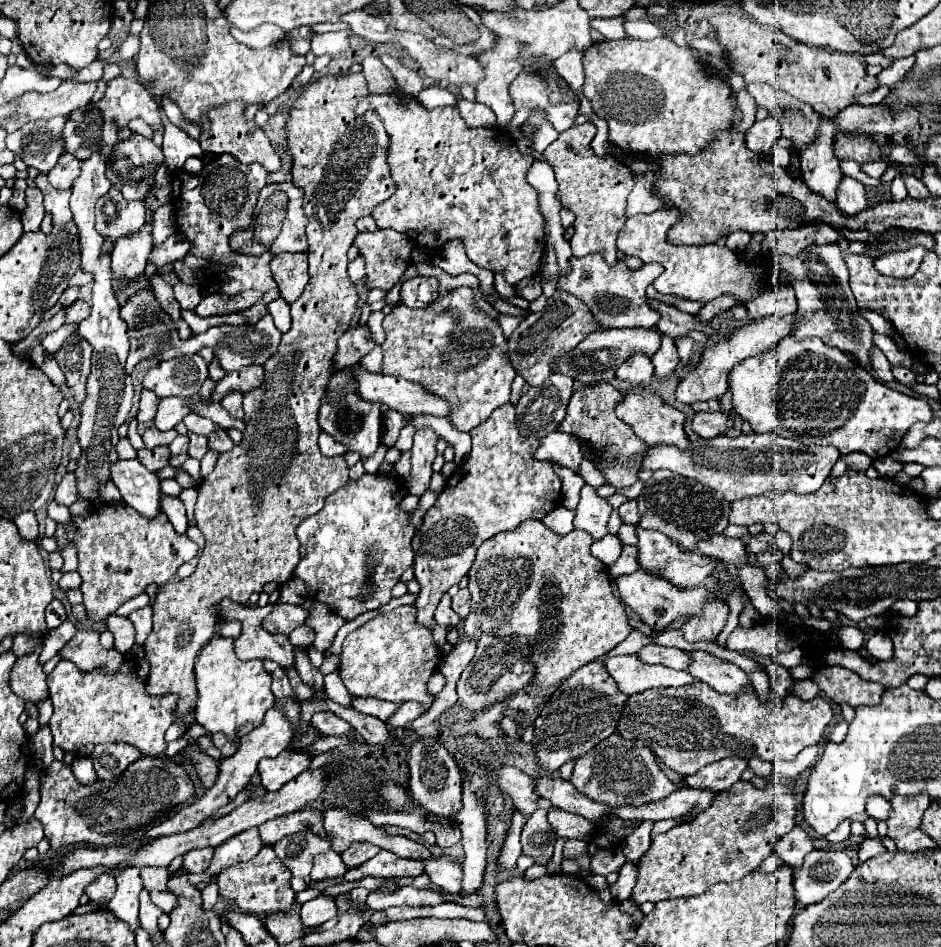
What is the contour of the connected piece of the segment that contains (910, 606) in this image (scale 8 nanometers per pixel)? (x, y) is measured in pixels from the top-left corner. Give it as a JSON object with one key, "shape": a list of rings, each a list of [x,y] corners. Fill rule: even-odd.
{"shape":[[[900,600],[898,604],[894,604],[892,606],[892,612],[896,612],[896,614],[900,614],[900,616],[914,616],[916,614],[916,602],[912,602],[912,600]]]}

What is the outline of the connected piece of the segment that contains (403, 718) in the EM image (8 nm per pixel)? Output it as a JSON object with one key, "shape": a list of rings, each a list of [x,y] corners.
{"shape":[[[404,702],[404,704],[400,706],[400,710],[388,720],[388,724],[392,724],[392,728],[406,726],[406,724],[414,722],[422,712],[424,712],[422,702]]]}

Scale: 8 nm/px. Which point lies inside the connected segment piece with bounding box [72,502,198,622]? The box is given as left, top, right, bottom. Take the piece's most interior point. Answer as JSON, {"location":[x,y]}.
{"location":[121,554]}

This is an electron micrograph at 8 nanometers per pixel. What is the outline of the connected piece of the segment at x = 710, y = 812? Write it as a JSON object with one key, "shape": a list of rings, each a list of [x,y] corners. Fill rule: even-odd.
{"shape":[[[772,780],[766,790],[754,788],[752,782],[736,782],[716,806],[700,812],[692,822],[678,824],[652,840],[650,850],[638,860],[632,900],[642,904],[646,900],[660,902],[696,896],[718,882],[734,882],[750,874],[772,852],[776,840],[792,830],[796,816],[796,800],[792,794],[778,780]]]}

